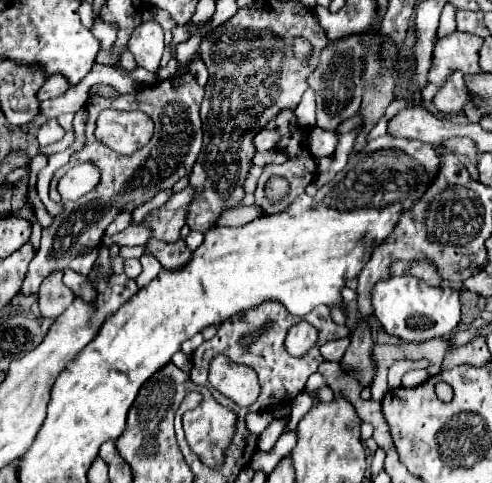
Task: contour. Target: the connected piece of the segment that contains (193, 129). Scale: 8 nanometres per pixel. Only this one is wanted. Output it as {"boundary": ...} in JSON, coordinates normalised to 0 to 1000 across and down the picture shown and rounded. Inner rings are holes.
{"boundary":[[[368,151],[360,159],[335,164],[319,176],[303,176],[278,193],[262,193],[262,197],[246,197],[238,205],[213,205],[213,201],[185,201],[177,230],[177,300],[173,308],[165,308],[161,317],[144,321],[140,337],[132,346],[124,346],[108,371],[104,371],[104,412],[108,416],[124,416],[120,395],[116,395],[116,379],[120,371],[132,362],[132,350],[161,342],[161,337],[189,337],[201,350],[201,379],[193,391],[185,391],[181,400],[173,400],[165,412],[157,416],[136,416],[132,420],[132,437],[128,445],[108,453],[108,466],[100,474],[87,474],[83,487],[83,511],[75,520],[75,528],[67,532],[67,540],[59,545],[59,561],[55,573],[43,590],[43,607],[47,611],[67,611],[75,607],[83,582],[112,557],[136,557],[140,536],[152,536],[157,528],[181,524],[185,516],[193,516],[205,503],[205,491],[213,487],[217,466],[246,441],[246,437],[270,437],[283,424],[299,420],[303,412],[311,412],[311,404],[319,404],[323,395],[348,391],[368,366],[384,362],[400,321],[409,313],[409,246],[404,246],[404,222],[413,209],[413,180],[404,180],[404,172],[396,168],[396,159],[388,151]],[[209,226],[250,226],[250,230],[291,230],[299,234],[311,251],[315,251],[315,284],[307,284],[307,292],[283,308],[270,321],[234,321],[222,304],[213,300],[197,300],[197,284],[193,284],[193,255],[197,255],[197,238]]]}

